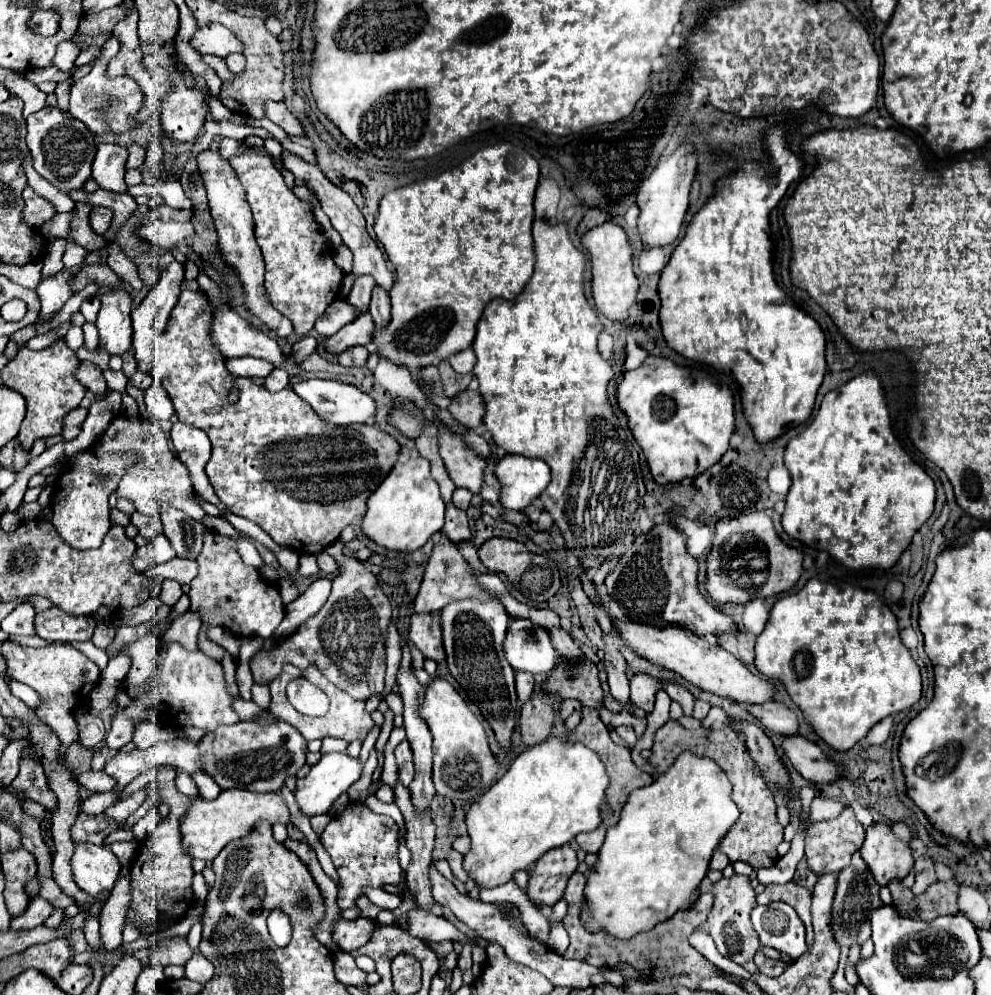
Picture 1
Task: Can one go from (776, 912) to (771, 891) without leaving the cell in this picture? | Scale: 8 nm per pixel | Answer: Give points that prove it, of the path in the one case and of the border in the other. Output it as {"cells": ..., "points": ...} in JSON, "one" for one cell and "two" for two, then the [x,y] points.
{"cells":"two","points":[[758,904],[765,906],[772,902],[785,902],[793,907],[801,921],[805,924],[808,950]]}

